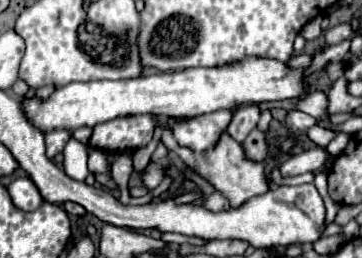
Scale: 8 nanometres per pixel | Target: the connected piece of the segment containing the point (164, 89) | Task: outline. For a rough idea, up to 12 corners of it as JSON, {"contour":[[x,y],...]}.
{"contour":[[309,55],[23,97],[41,133],[295,99]]}

